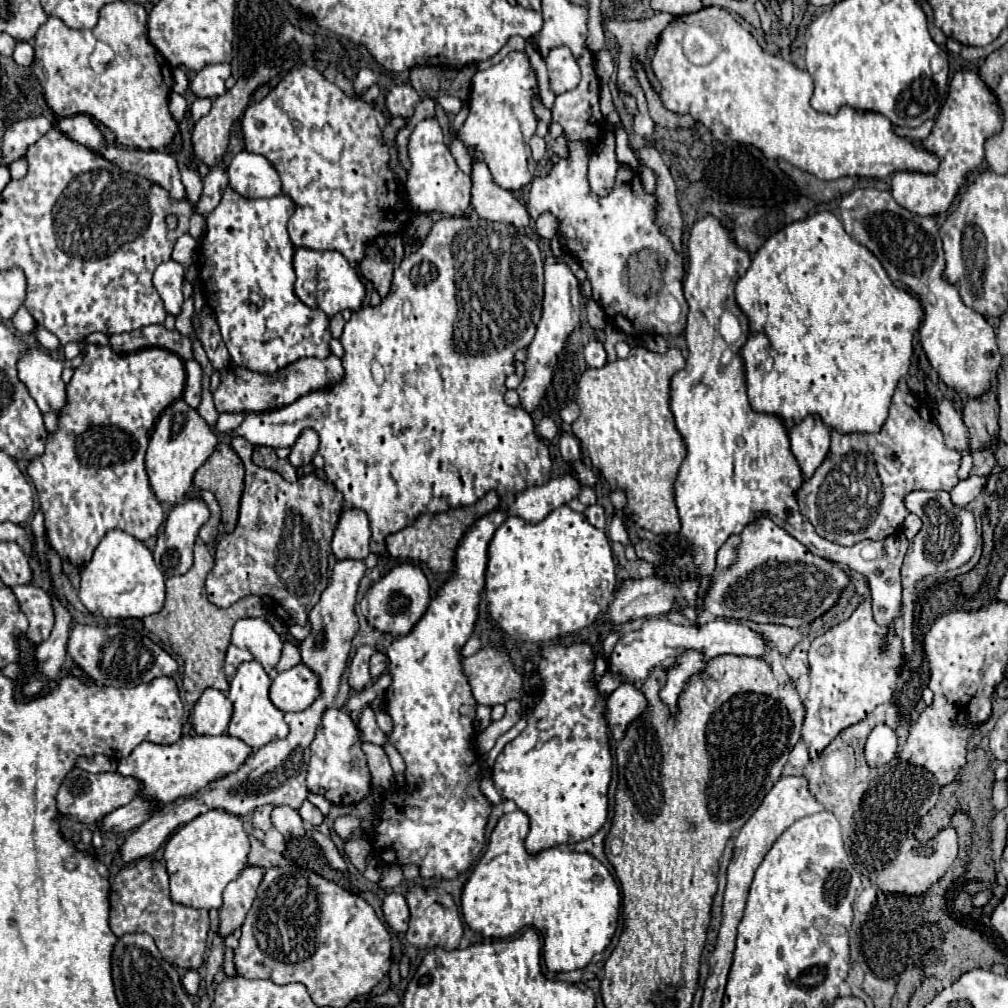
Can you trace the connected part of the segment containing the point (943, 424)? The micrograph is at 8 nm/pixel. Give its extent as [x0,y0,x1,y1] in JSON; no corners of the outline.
[937,399,971,451]

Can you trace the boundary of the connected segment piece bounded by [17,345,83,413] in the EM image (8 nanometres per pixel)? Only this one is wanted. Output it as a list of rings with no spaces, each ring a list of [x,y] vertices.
[[[29,345],[17,363],[17,373],[19,381],[27,387],[29,395],[43,413],[51,409],[61,411],[65,405],[65,383],[61,381],[61,371],[67,367],[77,368],[82,361],[82,353],[72,360],[60,361],[53,359],[47,351]]]

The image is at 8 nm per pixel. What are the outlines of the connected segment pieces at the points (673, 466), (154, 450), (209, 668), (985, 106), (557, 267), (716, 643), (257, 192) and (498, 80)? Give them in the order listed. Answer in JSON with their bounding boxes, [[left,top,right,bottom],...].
[[571,345,685,533],[145,399,219,505],[141,539,265,703],[891,71,1001,215],[517,263,581,411],[609,617,771,683],[227,151,281,199],[459,51,539,191]]

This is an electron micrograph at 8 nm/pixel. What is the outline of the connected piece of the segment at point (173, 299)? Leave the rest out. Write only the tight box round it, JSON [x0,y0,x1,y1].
[153,259,185,315]

